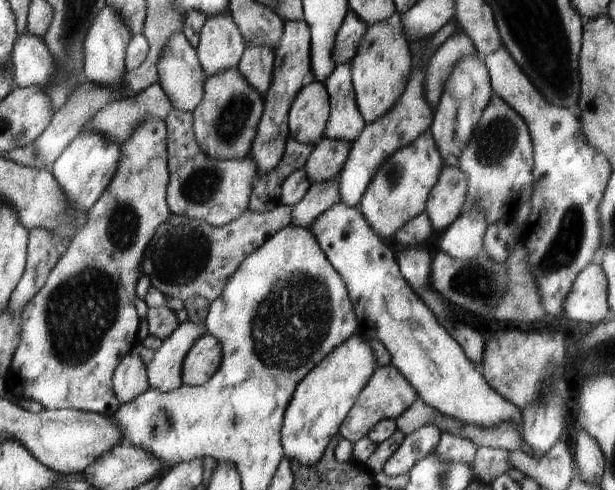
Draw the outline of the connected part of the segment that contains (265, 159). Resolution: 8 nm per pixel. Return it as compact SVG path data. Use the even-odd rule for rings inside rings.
M304 19L285 21L282 40L274 51L273 82L269 91L264 92L265 110L262 112L262 120L258 124L253 150L250 152L258 164L259 176L277 167L281 160L285 158L286 142L290 138L287 126L288 112L297 93L303 88L308 76L313 71L312 39L310 25Z

